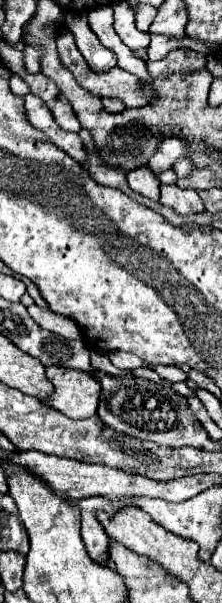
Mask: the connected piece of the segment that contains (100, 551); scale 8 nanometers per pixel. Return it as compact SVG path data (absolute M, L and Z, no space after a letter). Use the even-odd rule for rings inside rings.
M87 497L81 501L73 501L81 507L81 537L89 556L94 561L107 565L109 559L109 539L97 521L95 513L103 509L105 513L113 513L113 503L105 501L105 497Z

